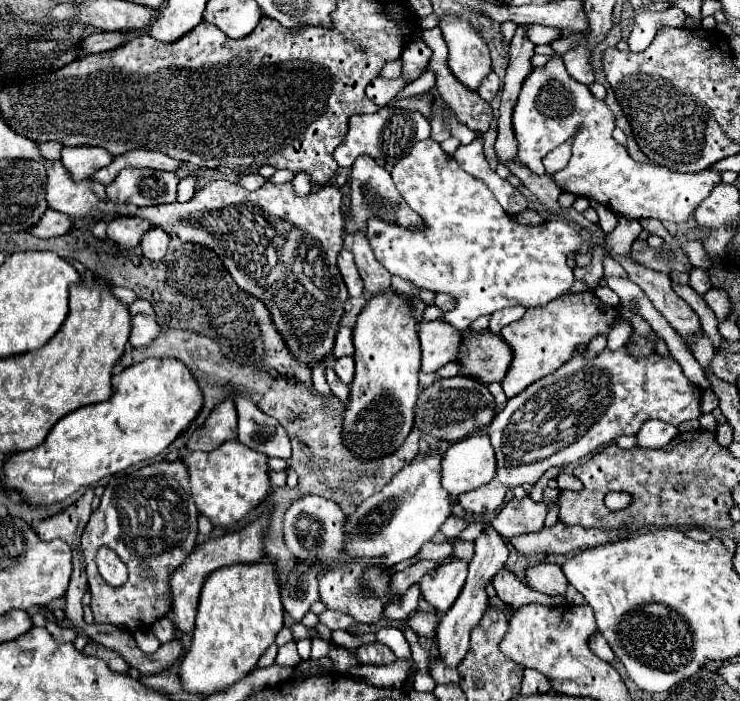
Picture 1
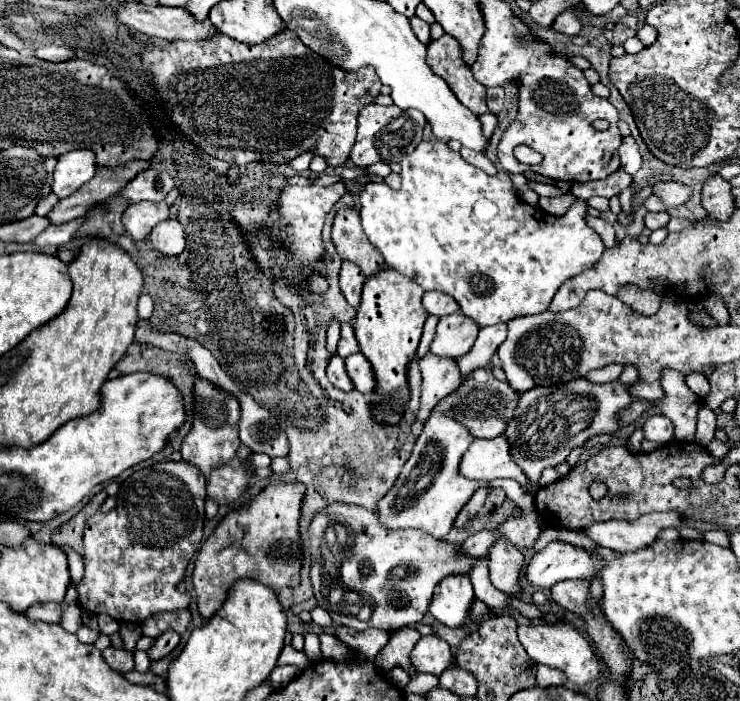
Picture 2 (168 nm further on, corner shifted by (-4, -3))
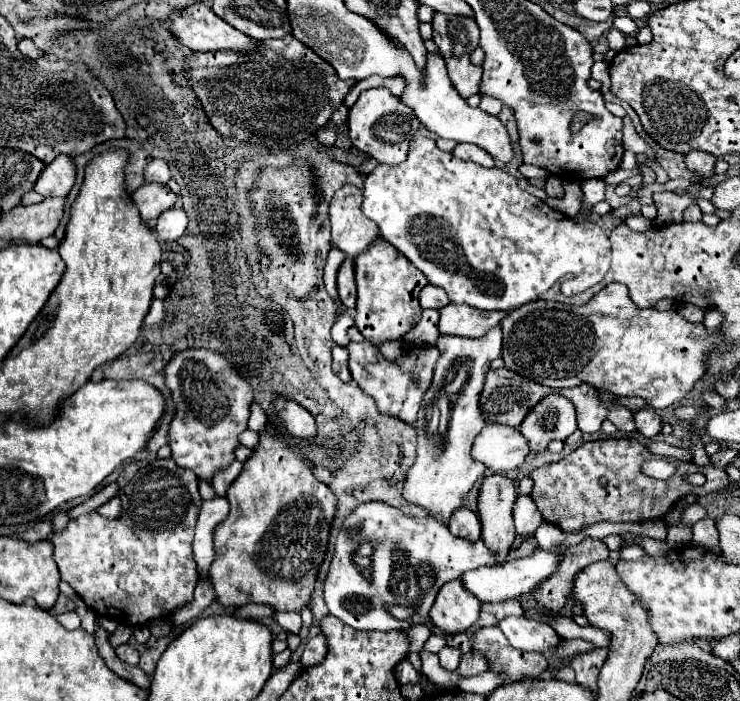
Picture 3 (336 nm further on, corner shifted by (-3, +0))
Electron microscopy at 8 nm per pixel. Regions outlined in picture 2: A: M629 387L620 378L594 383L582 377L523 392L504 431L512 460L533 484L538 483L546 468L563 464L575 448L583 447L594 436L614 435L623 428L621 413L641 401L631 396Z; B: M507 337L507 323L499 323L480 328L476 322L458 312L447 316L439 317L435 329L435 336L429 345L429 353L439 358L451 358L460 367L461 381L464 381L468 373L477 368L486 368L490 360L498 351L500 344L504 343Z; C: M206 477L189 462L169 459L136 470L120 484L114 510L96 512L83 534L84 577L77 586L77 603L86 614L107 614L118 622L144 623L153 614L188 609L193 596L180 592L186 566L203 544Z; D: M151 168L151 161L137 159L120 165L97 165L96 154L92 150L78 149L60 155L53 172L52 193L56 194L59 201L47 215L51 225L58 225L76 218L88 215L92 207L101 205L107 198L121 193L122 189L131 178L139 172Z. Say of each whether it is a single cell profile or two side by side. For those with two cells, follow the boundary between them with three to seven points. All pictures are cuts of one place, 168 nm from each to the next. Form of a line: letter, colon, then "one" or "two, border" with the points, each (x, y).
A: one
B: two, border (480, 328), (470, 349), (454, 359)
C: one
D: two, border (97, 165), (93, 176), (89, 180), (74, 193), (59, 199)

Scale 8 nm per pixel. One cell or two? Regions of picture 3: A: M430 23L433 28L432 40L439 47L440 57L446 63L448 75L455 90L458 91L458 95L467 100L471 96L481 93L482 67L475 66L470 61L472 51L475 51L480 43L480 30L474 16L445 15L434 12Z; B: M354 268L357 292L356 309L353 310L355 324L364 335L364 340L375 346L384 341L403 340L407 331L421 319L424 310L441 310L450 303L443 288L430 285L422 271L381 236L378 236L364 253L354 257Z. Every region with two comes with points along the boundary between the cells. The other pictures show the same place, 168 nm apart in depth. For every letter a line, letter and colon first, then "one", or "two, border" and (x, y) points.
A: one
B: two, border (428, 284), (420, 291), (417, 297), (419, 304), (424, 309)

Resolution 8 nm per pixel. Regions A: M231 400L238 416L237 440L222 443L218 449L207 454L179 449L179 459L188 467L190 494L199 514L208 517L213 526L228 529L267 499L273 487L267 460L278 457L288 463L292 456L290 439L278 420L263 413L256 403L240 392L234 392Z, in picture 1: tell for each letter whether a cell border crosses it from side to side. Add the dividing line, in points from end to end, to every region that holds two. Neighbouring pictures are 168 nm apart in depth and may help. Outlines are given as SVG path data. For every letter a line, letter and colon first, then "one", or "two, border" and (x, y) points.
A: two, border (236, 440), (253, 448), (269, 457)

